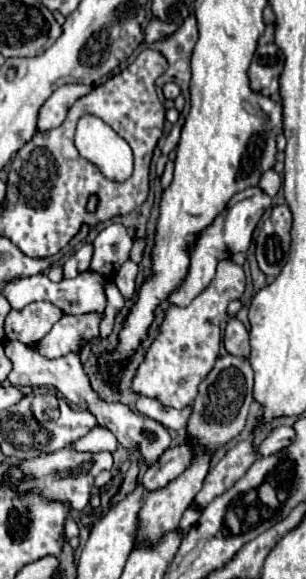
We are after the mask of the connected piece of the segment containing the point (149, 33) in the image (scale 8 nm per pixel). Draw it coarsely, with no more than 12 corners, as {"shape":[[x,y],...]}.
{"shape":[[153,18],[145,28],[147,44],[175,32],[177,26]]}

